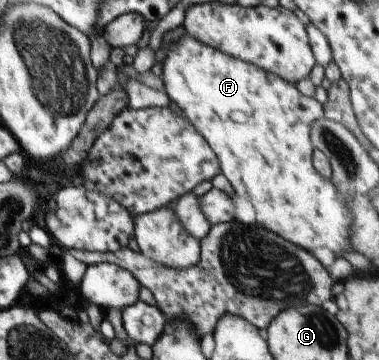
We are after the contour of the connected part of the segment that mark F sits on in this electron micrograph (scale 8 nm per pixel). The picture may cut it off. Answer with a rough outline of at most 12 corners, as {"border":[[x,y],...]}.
{"border":[[188,32],[168,97],[256,221],[355,251],[316,173],[320,102]]}

